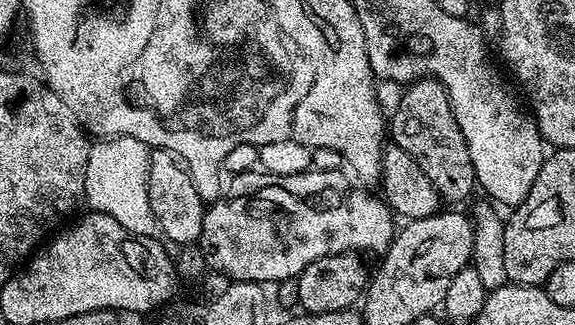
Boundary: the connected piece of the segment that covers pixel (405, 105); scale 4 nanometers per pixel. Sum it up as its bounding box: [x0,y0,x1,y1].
[389,77,477,203]

